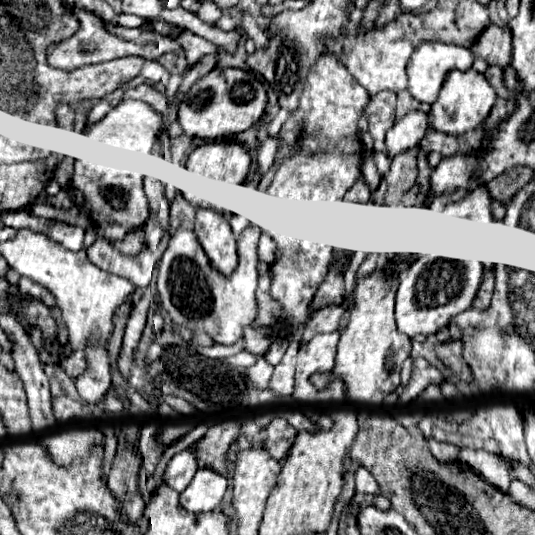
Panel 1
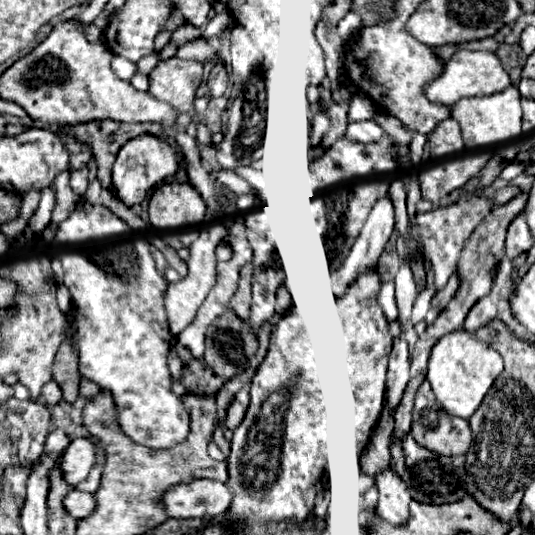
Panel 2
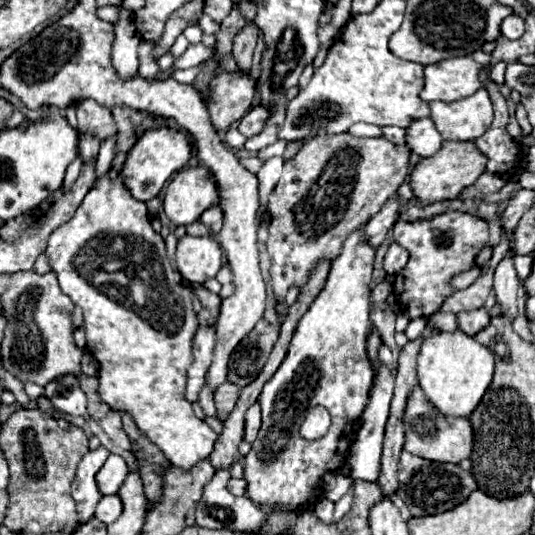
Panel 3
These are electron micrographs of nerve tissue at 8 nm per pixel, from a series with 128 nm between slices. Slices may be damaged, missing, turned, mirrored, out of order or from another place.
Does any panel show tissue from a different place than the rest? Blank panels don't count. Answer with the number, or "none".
none

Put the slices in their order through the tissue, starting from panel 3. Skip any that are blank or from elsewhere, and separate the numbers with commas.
3, 2, 1

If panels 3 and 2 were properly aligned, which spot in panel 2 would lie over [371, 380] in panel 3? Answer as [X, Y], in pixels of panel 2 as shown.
[388, 379]

